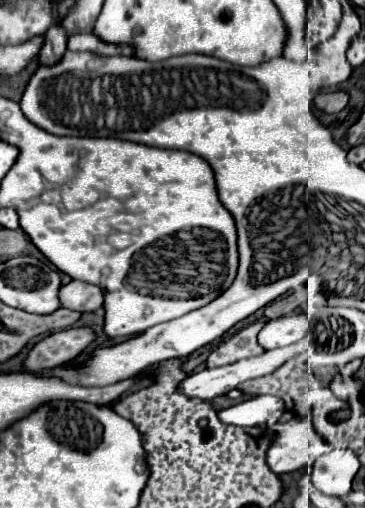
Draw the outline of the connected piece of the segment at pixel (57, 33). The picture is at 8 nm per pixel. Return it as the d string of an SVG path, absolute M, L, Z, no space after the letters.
M60 24L52 26L52 30L48 30L46 42L40 50L40 64L42 66L54 66L62 60L66 52L66 34L64 30L60 30Z

